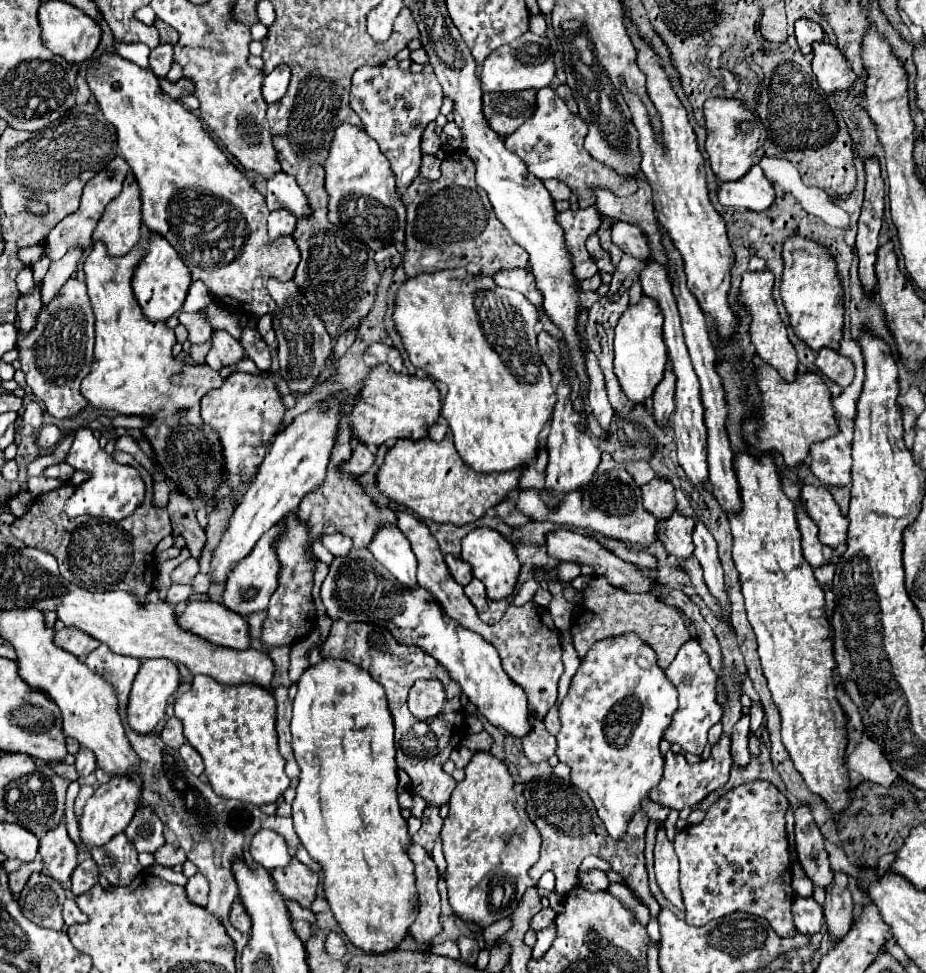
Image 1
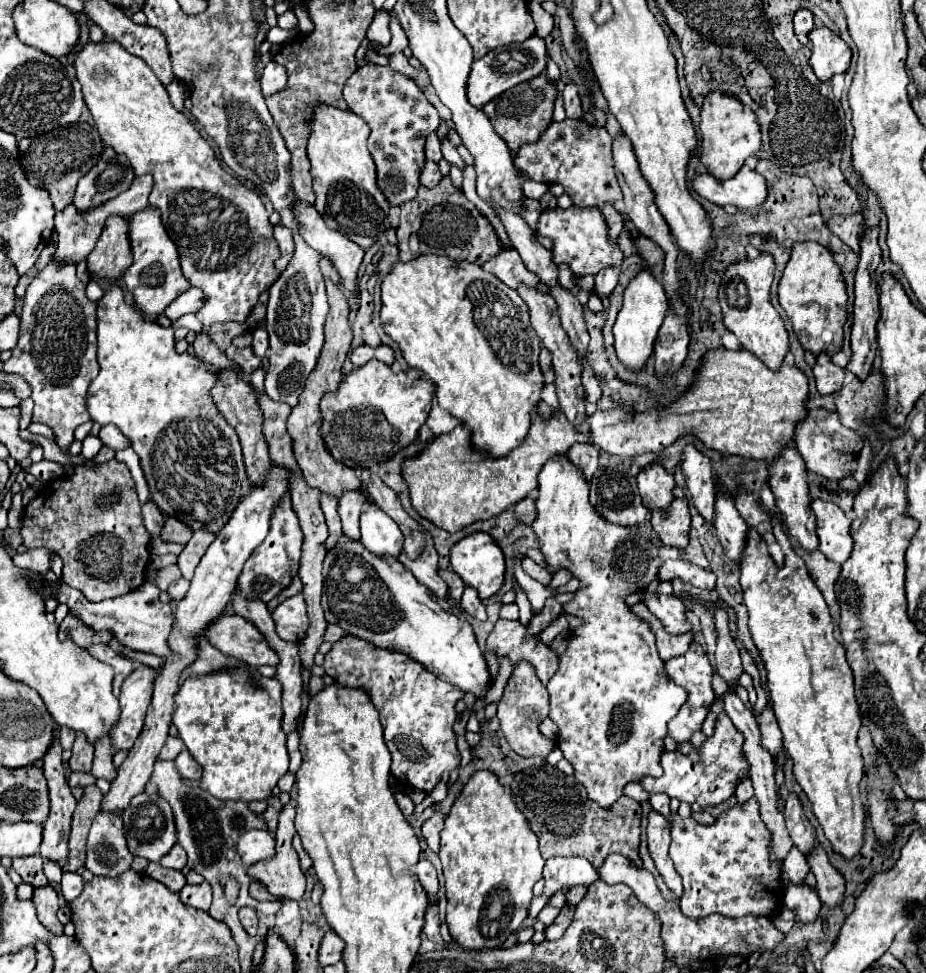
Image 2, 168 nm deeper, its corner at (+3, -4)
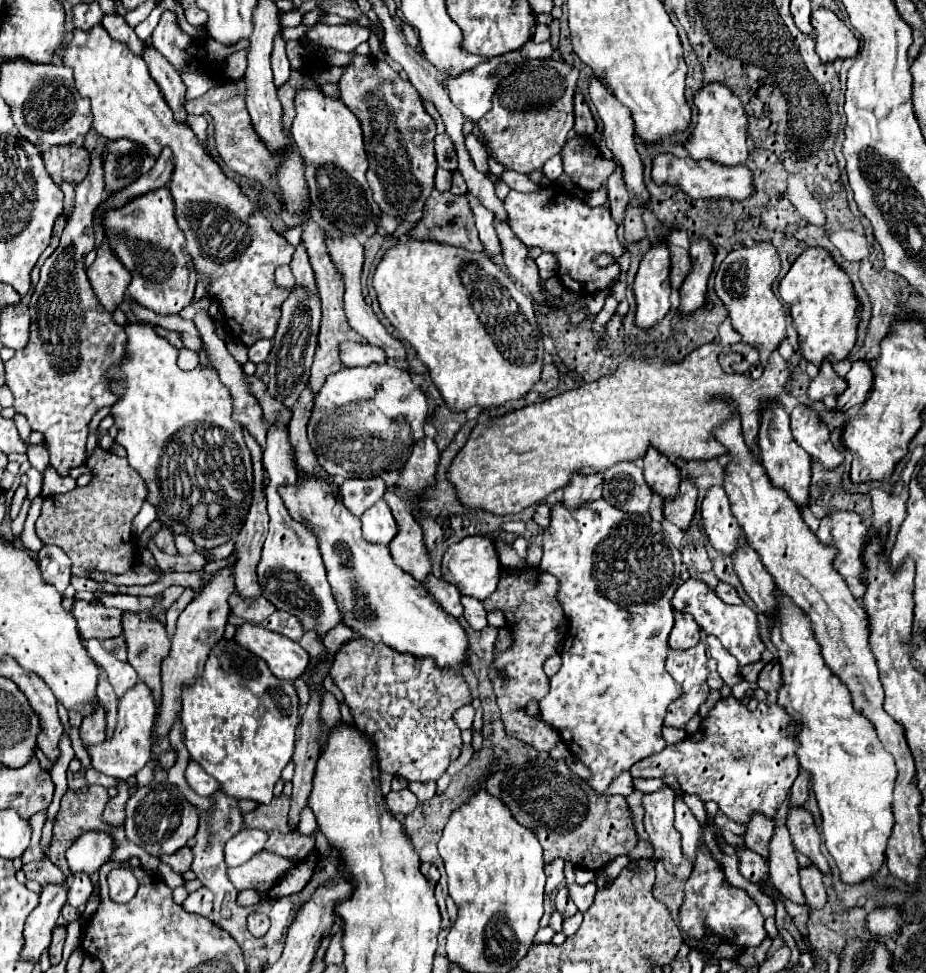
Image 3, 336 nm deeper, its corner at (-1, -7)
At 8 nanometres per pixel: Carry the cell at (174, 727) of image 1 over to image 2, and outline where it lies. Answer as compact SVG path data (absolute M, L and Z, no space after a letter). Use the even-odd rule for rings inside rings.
M168 736L168 740L166 740L166 744L164 744L164 748L162 748L162 752L160 752L158 758L160 760L174 760L182 752L182 748L184 748L184 742L180 738Z

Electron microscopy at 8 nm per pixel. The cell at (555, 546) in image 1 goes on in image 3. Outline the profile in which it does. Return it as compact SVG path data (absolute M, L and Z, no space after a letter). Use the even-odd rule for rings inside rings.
M674 609L674 627L670 631L670 647L672 649L688 649L696 645L700 639L700 627L688 613Z

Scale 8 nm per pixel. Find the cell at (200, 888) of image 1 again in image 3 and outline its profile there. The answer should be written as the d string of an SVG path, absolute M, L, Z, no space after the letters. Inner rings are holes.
M200 887L198 891L194 891L186 897L182 907L190 913L198 913L198 915L208 917L212 913L212 891L208 887Z

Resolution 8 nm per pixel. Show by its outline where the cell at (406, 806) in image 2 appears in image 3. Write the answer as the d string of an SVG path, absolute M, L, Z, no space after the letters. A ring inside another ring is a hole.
M404 789L404 791L390 791L386 795L386 803L388 803L388 809L390 811L408 815L408 813L412 813L416 809L418 799L416 799L414 793L410 793L408 789Z

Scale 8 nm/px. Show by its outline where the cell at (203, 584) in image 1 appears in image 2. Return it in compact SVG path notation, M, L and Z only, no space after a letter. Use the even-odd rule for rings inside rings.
M180 578L180 580L176 580L176 582L172 582L170 584L170 588L168 588L168 596L174 600L174 602L178 602L178 600L182 600L184 598L184 594L188 592L188 580L184 580L184 578Z

